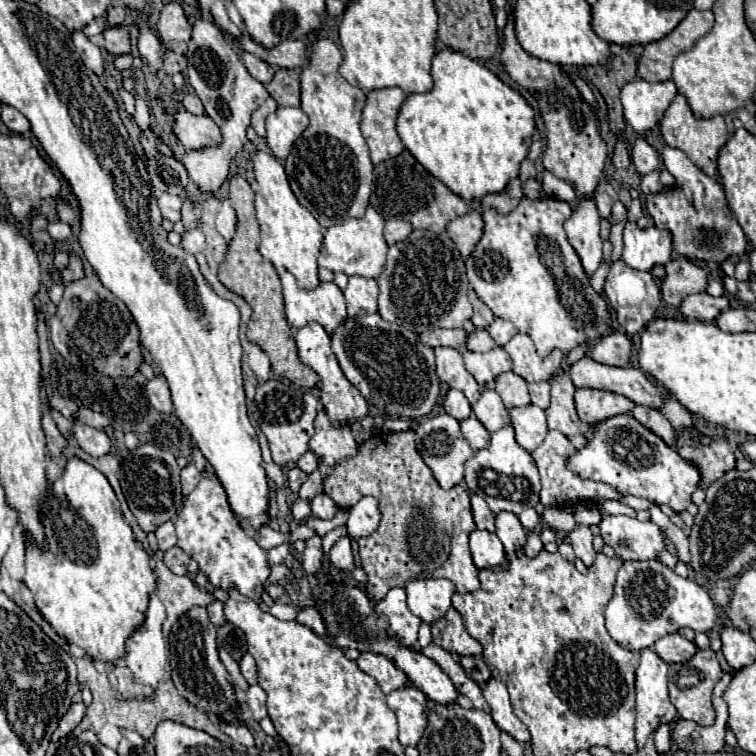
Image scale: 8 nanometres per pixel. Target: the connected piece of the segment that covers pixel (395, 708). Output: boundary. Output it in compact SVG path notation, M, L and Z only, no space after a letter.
M406 686L388 694L388 708L398 718L400 742L404 746L416 746L428 724L430 700L418 688Z

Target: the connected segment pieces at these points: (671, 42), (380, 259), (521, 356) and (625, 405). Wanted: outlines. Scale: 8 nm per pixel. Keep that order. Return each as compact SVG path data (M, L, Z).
M690 10L688 16L662 40L644 46L638 62L638 76L646 82L666 82L672 78L674 58L688 52L702 36L714 26L714 14L710 10Z
M366 208L366 216L358 220L346 220L342 224L336 224L326 230L324 234L324 246L318 258L318 264L322 268L328 268L332 272L344 272L346 276L364 276L364 278L378 278L386 264L386 252L388 244L382 236L384 218L372 208Z
M516 334L504 350L510 354L514 372L522 376L526 382L538 382L538 380L550 380L562 366L564 354L554 350L550 356L540 358L530 336L526 334Z
M578 388L574 394L574 402L578 418L586 428L594 428L596 424L620 414L630 414L636 406L626 396L592 388Z

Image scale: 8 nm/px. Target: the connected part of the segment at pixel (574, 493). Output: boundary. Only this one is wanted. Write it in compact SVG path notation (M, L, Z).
M548 430L546 440L532 452L532 458L540 470L540 478L542 478L542 492L540 492L540 502L544 506L552 506L552 508L564 508L570 500L594 500L594 498L606 498L606 500L620 500L622 494L602 482L594 482L594 480L584 480L578 474L574 474L572 470L568 470L566 460L576 454L576 448L572 446L572 442L562 436L560 432Z

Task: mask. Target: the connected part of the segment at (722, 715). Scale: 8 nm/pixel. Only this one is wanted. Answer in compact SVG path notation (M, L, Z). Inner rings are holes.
M724 674L724 678L716 684L713 694L712 703L718 712L718 718L712 726L700 726L696 722L686 722L678 720L672 728L672 742L676 748L684 752L720 752L724 750L724 734L726 734L726 720L728 720L728 708L722 698L726 686L730 684L732 674Z

